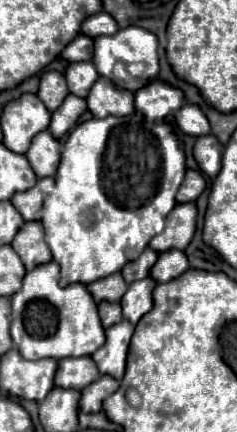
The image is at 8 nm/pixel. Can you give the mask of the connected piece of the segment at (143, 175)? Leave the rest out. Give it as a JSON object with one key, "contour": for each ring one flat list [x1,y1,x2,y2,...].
{"contour":[[134,114,128,118,92,118,78,124,64,144,56,186,46,196,42,212,46,244,50,246,52,258,60,268,60,286,66,287,76,282,90,284,120,272,126,262,136,260,152,236,162,232,164,220,166,228,166,216,170,210,174,212,174,196,184,180,184,172,186,164,182,146,174,130,164,122,150,122,144,116]]}

